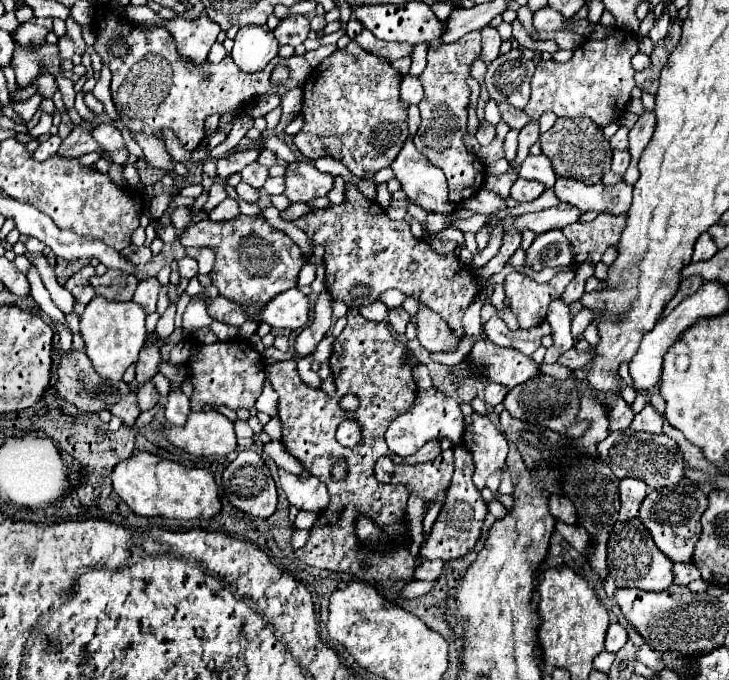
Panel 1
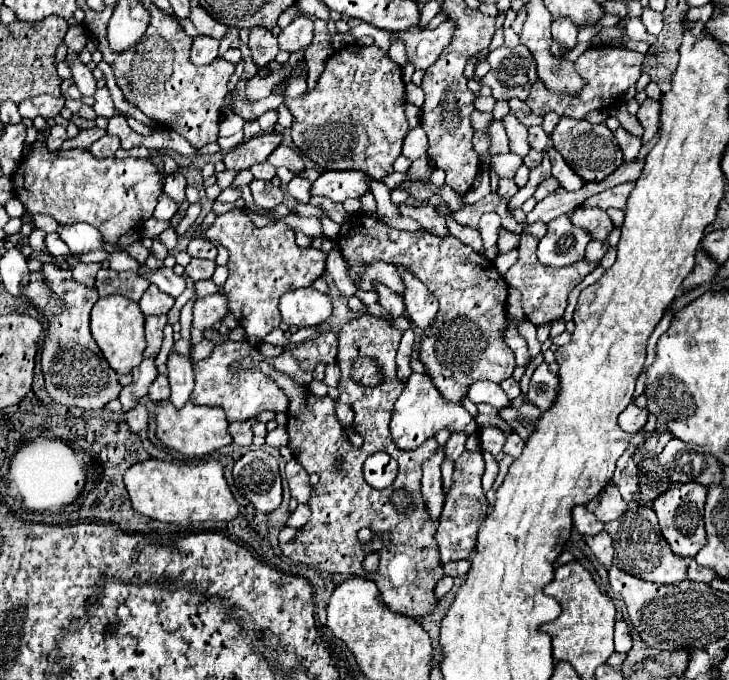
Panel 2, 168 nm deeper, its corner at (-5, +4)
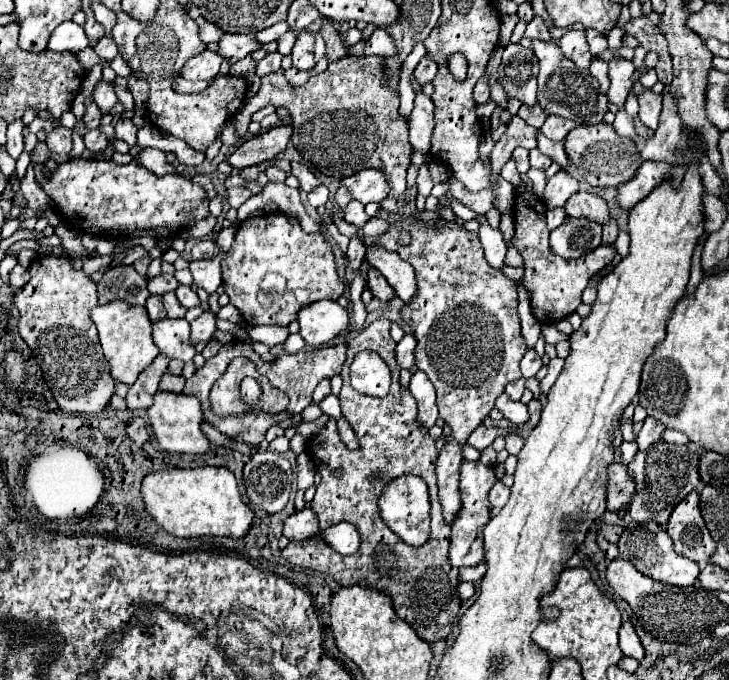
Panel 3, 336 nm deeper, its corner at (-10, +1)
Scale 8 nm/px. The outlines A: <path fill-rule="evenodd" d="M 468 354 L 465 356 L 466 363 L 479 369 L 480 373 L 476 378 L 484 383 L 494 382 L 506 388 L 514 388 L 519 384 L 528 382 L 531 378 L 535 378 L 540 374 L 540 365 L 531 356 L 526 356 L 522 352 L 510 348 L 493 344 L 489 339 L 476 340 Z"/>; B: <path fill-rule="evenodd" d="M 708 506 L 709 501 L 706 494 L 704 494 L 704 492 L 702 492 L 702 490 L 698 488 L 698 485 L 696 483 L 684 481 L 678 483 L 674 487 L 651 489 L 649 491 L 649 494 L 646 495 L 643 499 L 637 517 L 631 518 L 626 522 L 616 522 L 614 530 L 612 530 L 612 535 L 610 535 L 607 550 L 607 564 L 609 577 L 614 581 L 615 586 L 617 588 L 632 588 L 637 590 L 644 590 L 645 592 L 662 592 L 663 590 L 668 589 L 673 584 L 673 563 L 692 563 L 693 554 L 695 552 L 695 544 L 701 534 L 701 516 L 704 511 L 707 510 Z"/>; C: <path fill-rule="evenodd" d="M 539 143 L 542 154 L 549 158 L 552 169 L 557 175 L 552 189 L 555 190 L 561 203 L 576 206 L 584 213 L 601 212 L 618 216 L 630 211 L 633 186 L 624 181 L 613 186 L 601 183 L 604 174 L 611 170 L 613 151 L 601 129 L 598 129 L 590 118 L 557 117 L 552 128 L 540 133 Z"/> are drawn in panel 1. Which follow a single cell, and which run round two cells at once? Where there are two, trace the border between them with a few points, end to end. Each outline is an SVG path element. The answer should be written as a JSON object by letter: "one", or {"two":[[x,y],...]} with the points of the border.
{"A":"one","B":{"two":[[636,517],[646,528],[653,543],[672,563]]},"C":{"two":[[557,177],[573,178],[586,184],[600,183]]}}

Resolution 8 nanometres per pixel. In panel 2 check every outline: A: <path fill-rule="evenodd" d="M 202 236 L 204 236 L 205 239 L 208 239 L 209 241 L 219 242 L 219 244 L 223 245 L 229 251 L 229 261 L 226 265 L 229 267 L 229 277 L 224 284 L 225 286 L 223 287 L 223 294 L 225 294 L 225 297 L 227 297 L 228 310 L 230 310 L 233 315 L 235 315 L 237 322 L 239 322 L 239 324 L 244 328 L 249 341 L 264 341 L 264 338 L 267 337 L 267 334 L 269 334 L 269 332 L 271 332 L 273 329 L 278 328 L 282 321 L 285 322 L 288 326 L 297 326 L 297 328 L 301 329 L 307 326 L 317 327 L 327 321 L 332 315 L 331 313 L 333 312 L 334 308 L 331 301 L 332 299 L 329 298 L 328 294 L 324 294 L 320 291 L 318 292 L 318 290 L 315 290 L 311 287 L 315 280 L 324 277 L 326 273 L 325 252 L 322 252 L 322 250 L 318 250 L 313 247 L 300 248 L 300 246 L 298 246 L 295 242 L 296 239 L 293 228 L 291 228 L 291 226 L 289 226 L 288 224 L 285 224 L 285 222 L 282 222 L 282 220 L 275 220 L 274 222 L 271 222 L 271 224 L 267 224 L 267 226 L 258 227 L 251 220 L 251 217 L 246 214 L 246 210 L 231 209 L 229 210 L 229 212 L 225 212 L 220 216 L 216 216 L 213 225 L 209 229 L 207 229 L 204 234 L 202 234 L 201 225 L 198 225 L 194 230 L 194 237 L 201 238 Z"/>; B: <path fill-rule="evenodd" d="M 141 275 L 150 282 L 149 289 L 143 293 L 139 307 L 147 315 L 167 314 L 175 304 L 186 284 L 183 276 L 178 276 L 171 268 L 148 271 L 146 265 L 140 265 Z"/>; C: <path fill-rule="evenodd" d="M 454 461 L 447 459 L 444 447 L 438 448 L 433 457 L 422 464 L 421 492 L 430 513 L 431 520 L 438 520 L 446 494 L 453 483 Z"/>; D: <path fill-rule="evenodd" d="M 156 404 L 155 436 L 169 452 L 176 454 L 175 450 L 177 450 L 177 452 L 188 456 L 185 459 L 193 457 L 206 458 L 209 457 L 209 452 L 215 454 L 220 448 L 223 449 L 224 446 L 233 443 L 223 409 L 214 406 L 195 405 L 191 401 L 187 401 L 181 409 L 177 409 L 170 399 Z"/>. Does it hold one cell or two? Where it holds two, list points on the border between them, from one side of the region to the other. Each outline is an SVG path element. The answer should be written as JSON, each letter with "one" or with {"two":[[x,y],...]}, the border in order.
{"A":{"two":[[310,287],[298,287],[289,290],[279,299],[278,310],[282,320]]},"B":{"two":[[150,283],[155,284],[175,298]]},"C":{"two":[[445,457],[439,466],[442,491],[445,494]]},"D":"one"}

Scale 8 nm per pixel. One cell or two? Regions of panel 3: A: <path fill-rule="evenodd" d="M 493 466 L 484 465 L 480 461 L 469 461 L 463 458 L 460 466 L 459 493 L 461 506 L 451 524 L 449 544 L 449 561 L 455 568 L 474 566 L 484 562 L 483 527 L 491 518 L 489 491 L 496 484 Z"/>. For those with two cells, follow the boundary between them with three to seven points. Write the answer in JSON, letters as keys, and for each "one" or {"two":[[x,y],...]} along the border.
{"A":"one"}

